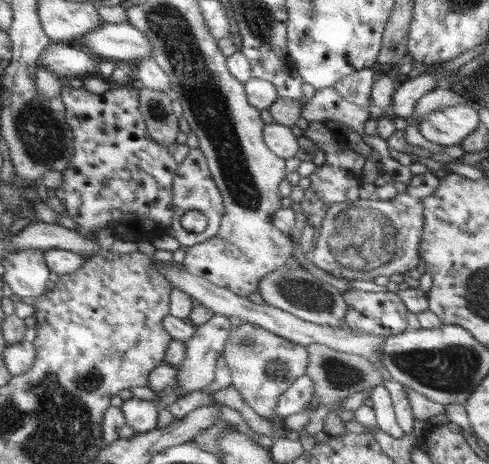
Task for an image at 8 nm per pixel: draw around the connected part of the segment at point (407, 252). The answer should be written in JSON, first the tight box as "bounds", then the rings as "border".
{"bounds":[309,174,441,286],"border":[[[414,174],[406,184],[404,195],[390,200],[376,198],[336,202],[324,215],[315,247],[309,254],[311,261],[336,278],[344,280],[373,280],[387,286],[389,276],[414,270],[421,260],[419,253],[424,226],[423,198],[434,195],[441,174]]]}

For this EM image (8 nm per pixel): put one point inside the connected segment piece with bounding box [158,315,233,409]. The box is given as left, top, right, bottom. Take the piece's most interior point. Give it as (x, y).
(204, 348)

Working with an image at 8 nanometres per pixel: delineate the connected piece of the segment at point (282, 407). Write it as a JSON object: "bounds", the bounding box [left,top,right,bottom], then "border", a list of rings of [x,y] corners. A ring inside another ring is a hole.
{"bounds":[275,374,314,421],"border":[[[303,374],[278,398],[275,408],[276,419],[280,421],[282,418],[283,421],[290,414],[302,412],[309,406],[312,394],[314,394],[314,385],[311,378]]]}

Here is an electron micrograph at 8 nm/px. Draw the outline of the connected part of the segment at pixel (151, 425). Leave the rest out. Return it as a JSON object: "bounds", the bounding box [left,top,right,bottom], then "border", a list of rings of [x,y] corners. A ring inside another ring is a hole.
{"bounds":[121,398,158,433],"border":[[[132,398],[121,406],[127,416],[127,424],[138,433],[150,432],[158,429],[158,403],[150,400]]]}

